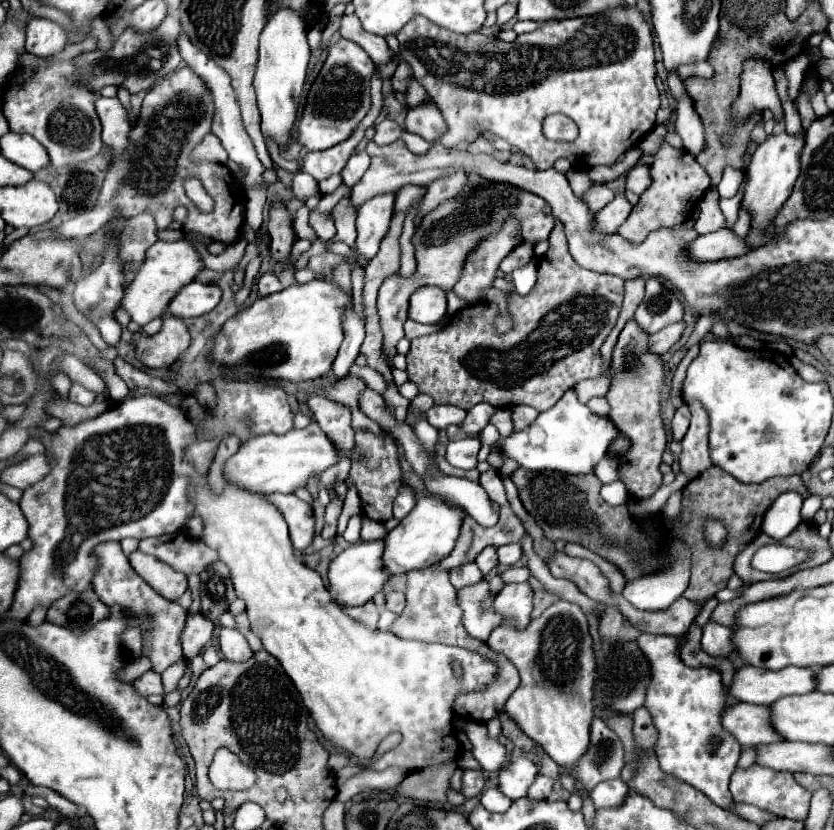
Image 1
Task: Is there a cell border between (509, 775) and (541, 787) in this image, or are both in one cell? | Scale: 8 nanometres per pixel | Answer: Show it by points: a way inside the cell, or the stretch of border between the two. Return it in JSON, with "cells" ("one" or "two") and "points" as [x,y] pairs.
{"cells":"two","points":[[526,797],[526,794],[528,793],[528,790],[530,789],[532,782],[534,782],[535,777],[539,775]]}

